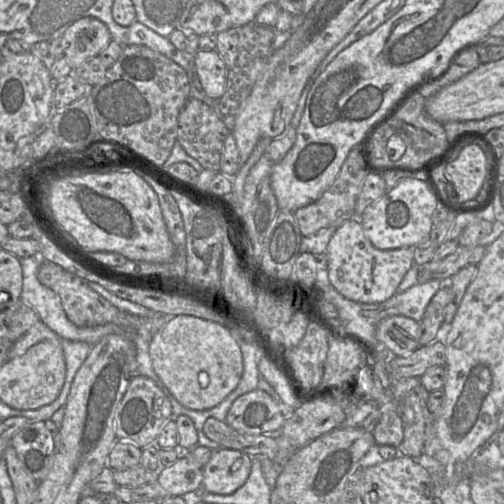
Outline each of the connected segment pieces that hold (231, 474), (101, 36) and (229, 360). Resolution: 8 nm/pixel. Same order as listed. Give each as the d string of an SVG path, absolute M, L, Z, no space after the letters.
M229 448L213 450L204 466L202 490L207 493L227 495L240 488L252 468L252 457Z
M94 17L75 21L64 32L64 53L72 68L98 56L112 41L108 27Z
M189 315L172 316L151 339L149 355L155 373L176 400L196 411L220 404L238 386L244 369L242 352L228 327Z

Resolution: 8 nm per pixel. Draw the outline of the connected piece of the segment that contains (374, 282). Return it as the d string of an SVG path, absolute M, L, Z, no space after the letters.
M359 218L342 222L331 237L326 255L328 279L347 299L361 303L380 303L392 297L414 262L414 247L378 249L364 233Z

